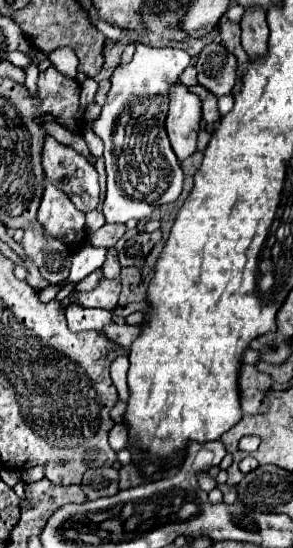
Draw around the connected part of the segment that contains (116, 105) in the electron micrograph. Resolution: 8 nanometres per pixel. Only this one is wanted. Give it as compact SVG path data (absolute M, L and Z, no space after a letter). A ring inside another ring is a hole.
M137 44L133 58L115 68L107 102L93 122L93 132L105 146L107 198L103 204L103 216L107 224L125 224L131 218L147 220L153 210L173 202L181 194L183 170L171 150L165 132L165 118L169 110L169 88L189 66L189 60L191 56L177 48L151 48ZM123 116L129 116L125 128Z

